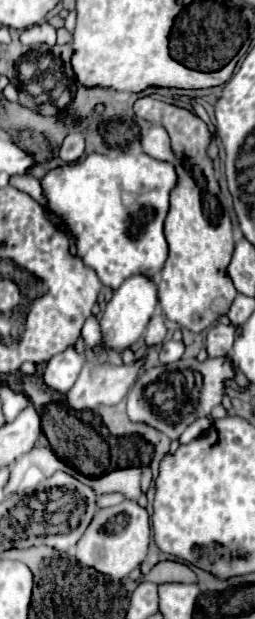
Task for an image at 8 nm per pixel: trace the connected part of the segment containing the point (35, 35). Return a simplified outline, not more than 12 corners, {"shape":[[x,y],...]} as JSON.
{"shape":[[36,24],[20,34],[24,46],[54,46],[56,28]]}

